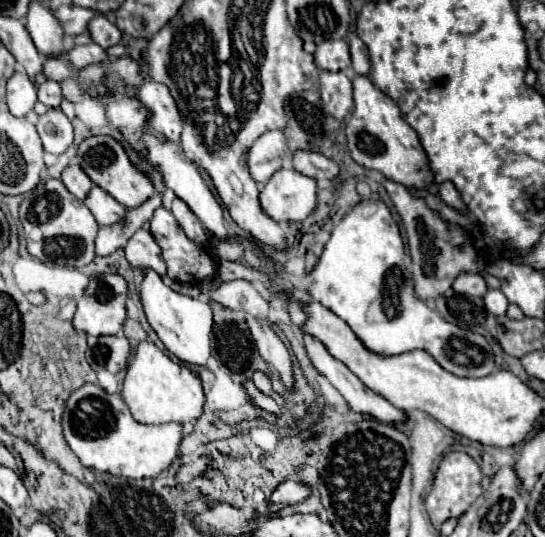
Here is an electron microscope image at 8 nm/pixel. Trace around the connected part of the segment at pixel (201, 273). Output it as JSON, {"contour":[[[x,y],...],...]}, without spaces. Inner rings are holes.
{"contour":[[[161,206],[159,210],[155,210],[155,214],[151,218],[151,234],[163,250],[163,260],[167,264],[167,276],[171,280],[183,282],[183,284],[199,284],[217,274],[217,260],[213,258],[213,254],[209,254],[205,248],[201,248],[199,244],[189,240],[187,234],[183,232],[181,224],[175,220],[175,216],[167,208]]]}

